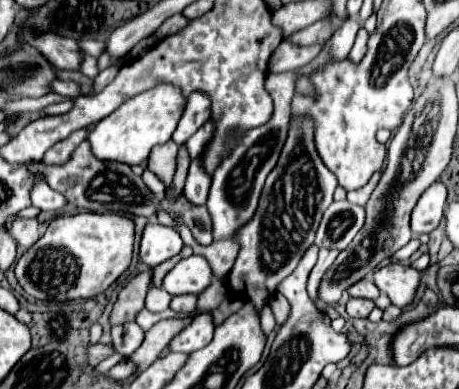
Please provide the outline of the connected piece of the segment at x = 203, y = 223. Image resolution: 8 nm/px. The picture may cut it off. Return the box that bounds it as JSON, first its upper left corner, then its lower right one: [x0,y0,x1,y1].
[163,196,213,246]

